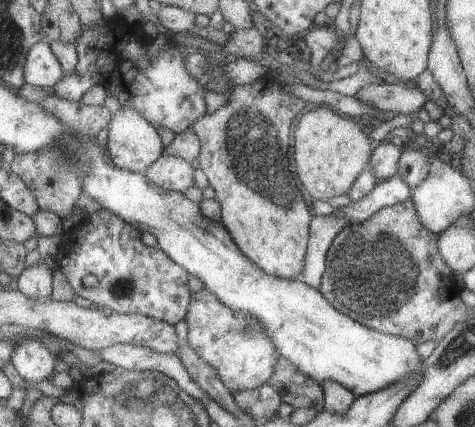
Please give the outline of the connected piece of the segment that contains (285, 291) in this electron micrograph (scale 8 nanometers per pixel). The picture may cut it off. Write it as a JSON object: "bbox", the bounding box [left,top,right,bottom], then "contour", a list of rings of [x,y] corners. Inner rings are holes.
{"bbox":[74,139,423,397],"contour":[[[83,139],[83,148],[74,153],[81,156],[81,164],[87,170],[84,179],[84,195],[96,200],[103,208],[110,209],[127,223],[138,227],[142,232],[156,236],[158,246],[162,247],[178,264],[191,275],[203,282],[204,286],[230,308],[247,312],[263,322],[268,334],[276,343],[282,356],[294,361],[307,375],[314,377],[320,384],[335,380],[357,392],[363,397],[403,381],[423,368],[423,360],[416,350],[413,340],[406,337],[389,335],[368,328],[351,316],[343,315],[317,288],[307,285],[302,279],[288,280],[271,275],[258,266],[233,239],[225,224],[208,218],[199,207],[180,191],[167,191],[154,184],[146,175],[109,163],[108,152],[104,152],[96,139]]]}

